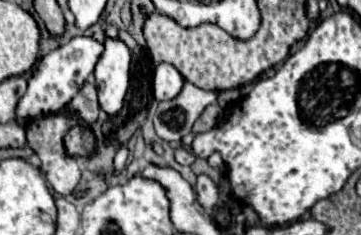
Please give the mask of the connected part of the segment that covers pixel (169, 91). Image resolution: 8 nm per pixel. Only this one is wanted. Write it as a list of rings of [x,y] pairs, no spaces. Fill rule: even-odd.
[[[162,63],[156,67],[154,75],[154,97],[158,101],[170,101],[174,99],[184,85],[184,77],[168,63]]]

